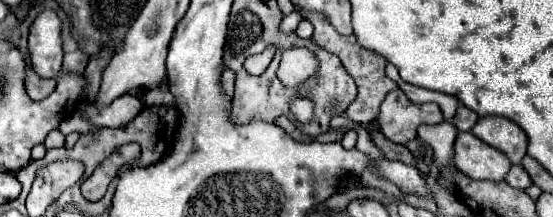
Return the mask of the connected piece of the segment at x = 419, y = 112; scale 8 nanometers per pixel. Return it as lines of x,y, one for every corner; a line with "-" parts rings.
398,88
386,96
378,116
378,126
382,134
394,144
402,146
418,138
416,128
420,124
440,124
440,122
442,110
438,108
438,104
414,104

